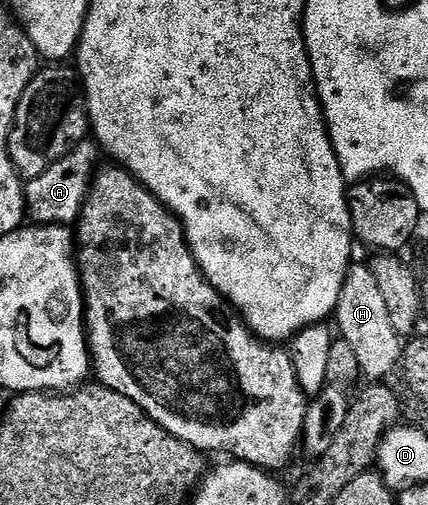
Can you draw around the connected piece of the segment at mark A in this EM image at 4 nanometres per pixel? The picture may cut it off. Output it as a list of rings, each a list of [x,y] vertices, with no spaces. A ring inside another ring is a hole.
[[[85,140],[69,150],[66,156],[62,156],[62,160],[50,164],[50,168],[42,172],[42,176],[27,179],[24,182],[24,208],[27,217],[37,226],[71,227],[79,219],[80,210],[88,198],[99,158],[102,158],[99,145],[95,141]]]

